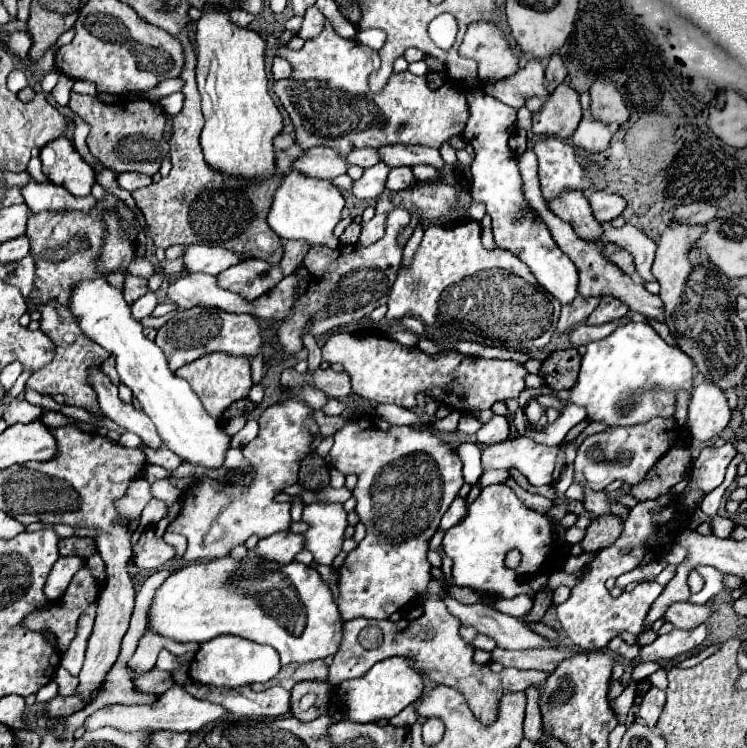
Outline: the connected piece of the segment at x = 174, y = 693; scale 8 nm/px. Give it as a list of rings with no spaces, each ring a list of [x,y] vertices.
[[[175,683],[171,689],[167,689],[153,705],[111,705],[109,709],[101,709],[97,713],[93,713],[91,717],[87,717],[85,721],[85,729],[99,729],[99,727],[115,727],[115,729],[123,729],[123,731],[161,731],[161,729],[169,729],[169,731],[201,731],[207,725],[219,723],[225,717],[229,717],[231,713],[223,707],[223,705],[215,705],[211,701],[201,701],[197,697],[193,697],[191,693],[187,693],[183,689],[183,685]]]

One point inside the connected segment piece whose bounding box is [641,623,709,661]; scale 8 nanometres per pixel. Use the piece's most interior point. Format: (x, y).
(678, 641)

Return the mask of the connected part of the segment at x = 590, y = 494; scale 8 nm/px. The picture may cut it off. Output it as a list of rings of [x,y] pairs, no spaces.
[[[583,487],[583,505],[585,505],[585,509],[587,509],[589,513],[593,513],[593,515],[603,515],[603,513],[613,511],[613,513],[617,513],[617,515],[621,515],[621,517],[625,519],[627,513],[629,513],[625,505],[621,505],[621,503],[609,503],[605,491],[595,493],[595,491],[589,489],[589,487]]]

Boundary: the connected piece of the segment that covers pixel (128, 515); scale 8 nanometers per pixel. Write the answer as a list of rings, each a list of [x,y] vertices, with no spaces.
[[[137,477],[137,479],[129,485],[125,497],[123,497],[121,501],[117,501],[117,509],[119,509],[121,516],[132,521],[140,517],[143,507],[145,507],[151,499],[153,499],[153,495],[151,495],[151,483],[145,481],[143,477]]]

